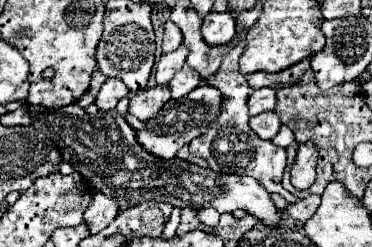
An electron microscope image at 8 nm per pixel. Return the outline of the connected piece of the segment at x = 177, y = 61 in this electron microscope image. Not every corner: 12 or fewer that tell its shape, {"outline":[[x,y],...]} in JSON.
{"outline":[[189,49],[161,55],[155,69],[157,85],[167,85],[185,65]]}

